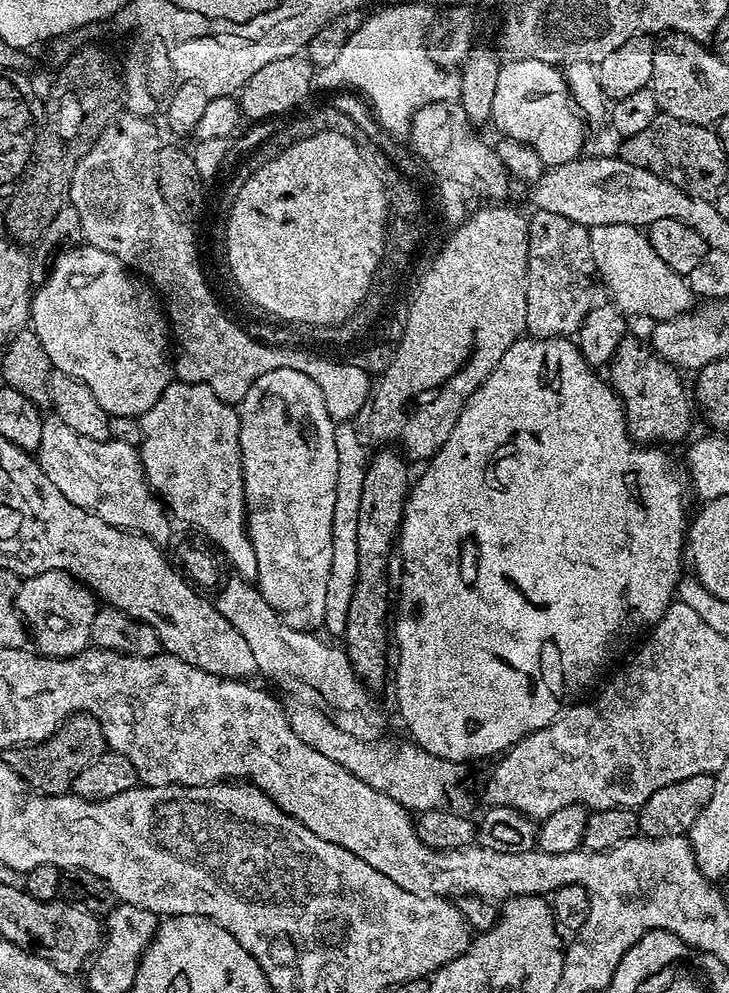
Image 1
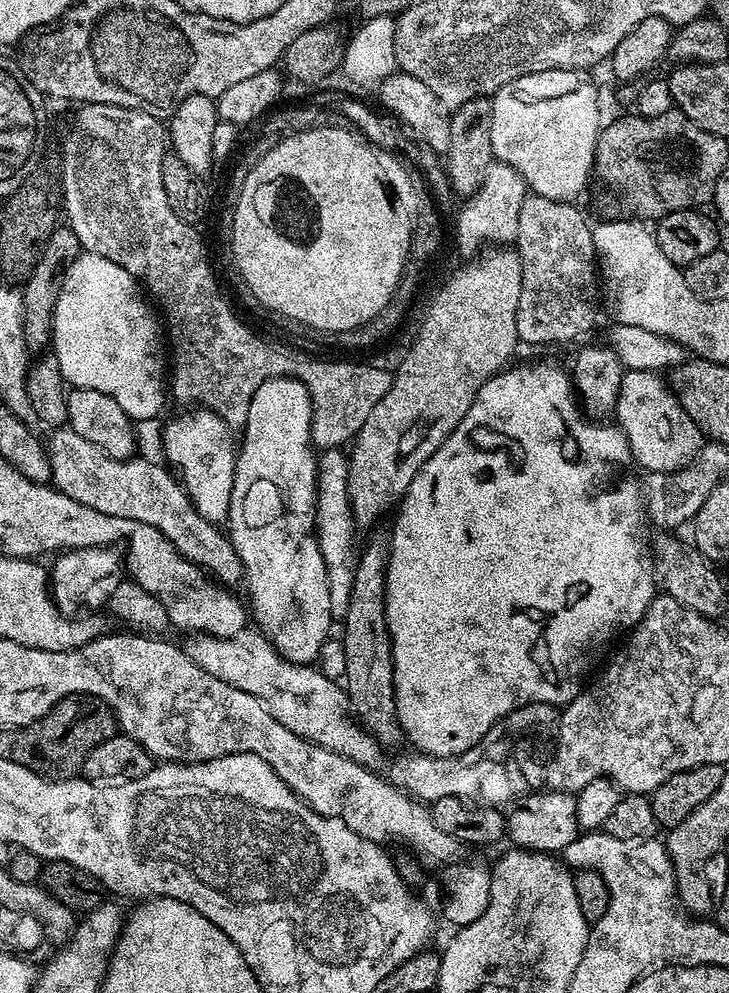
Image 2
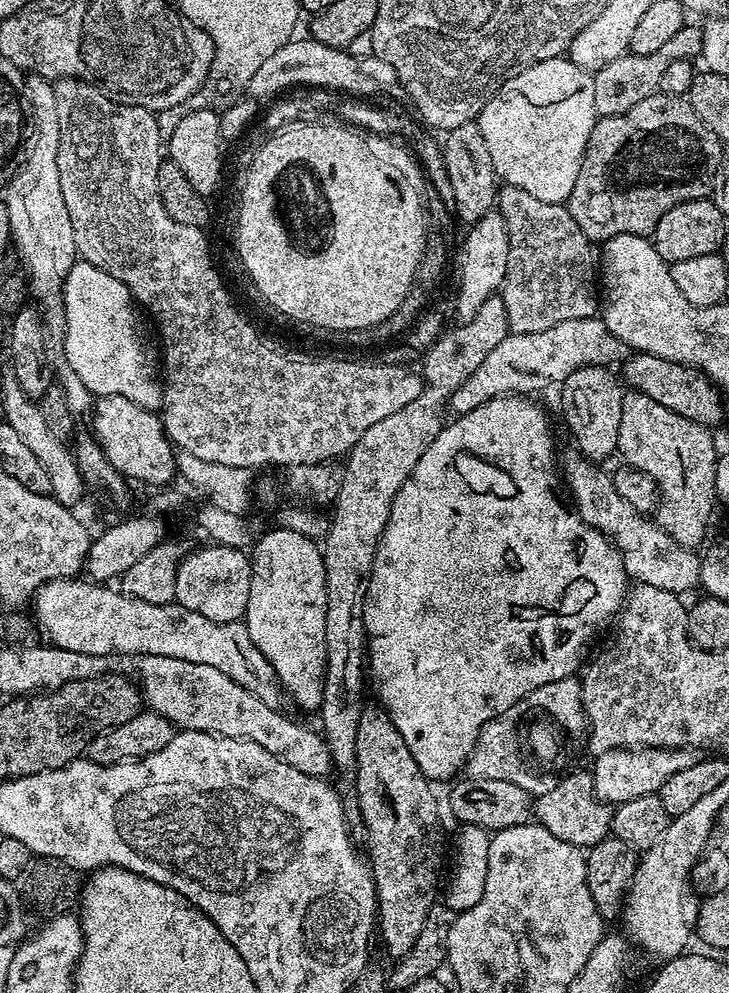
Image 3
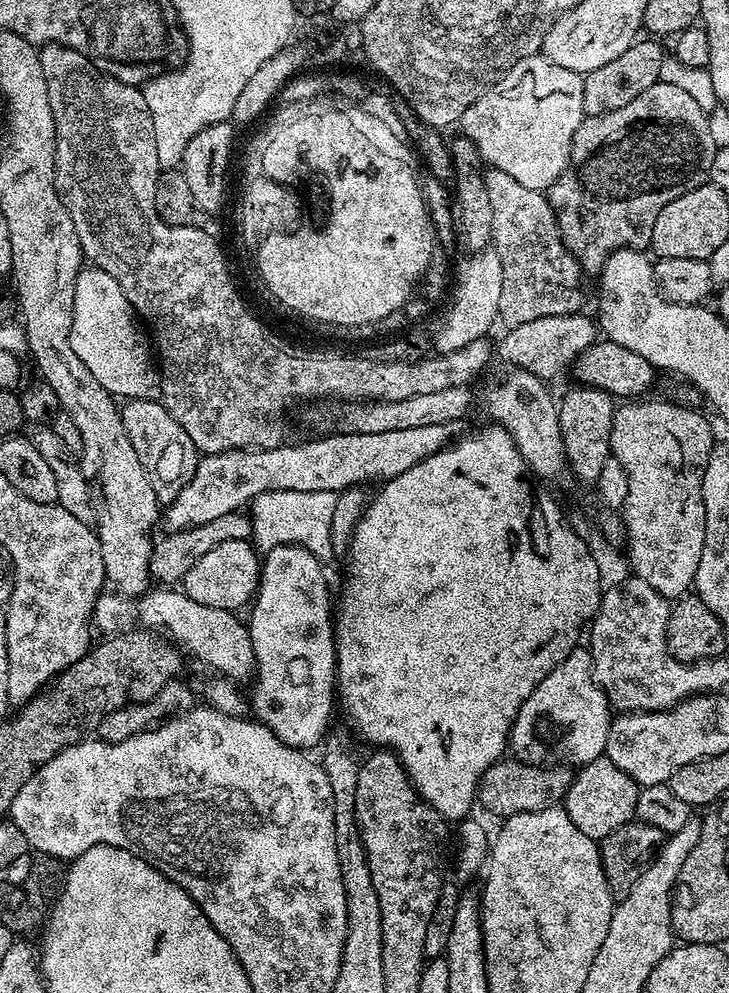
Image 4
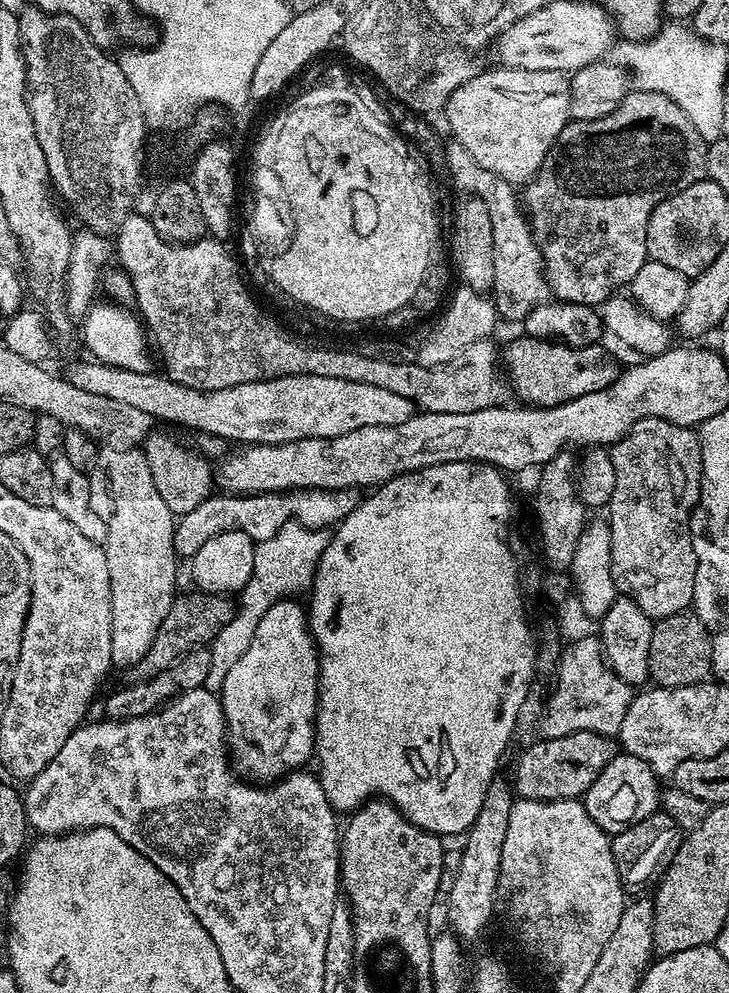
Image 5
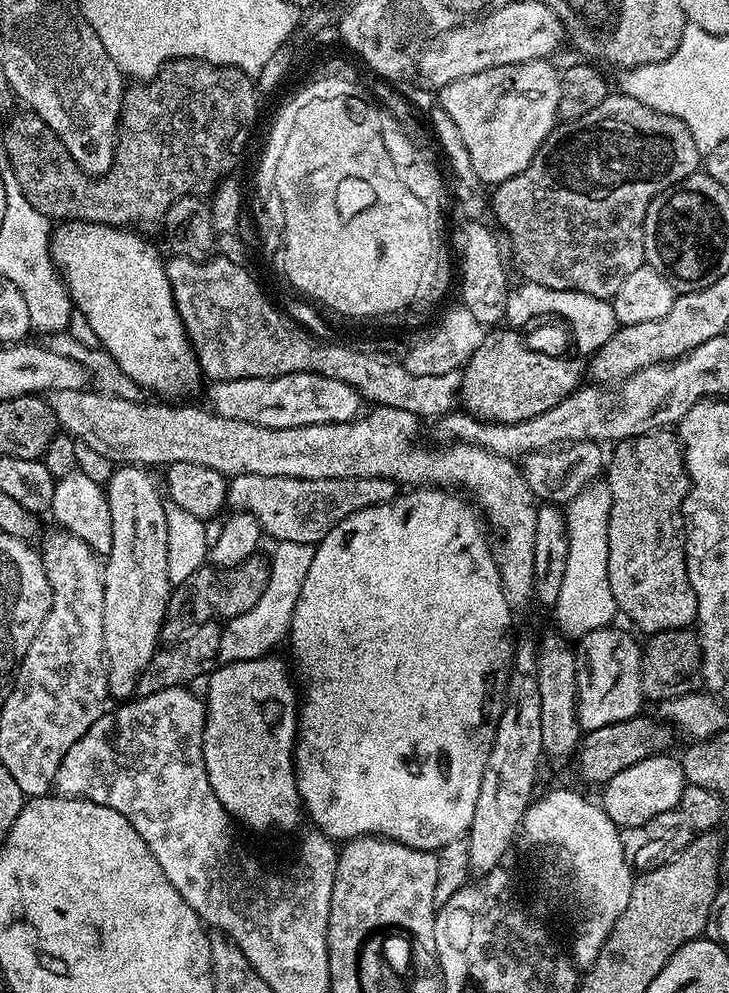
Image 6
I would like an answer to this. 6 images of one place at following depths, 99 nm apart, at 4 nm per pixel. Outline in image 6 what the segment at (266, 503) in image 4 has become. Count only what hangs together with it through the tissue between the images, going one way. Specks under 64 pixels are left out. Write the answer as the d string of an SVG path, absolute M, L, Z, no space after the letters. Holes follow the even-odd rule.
M279 541L268 560L268 585L262 590L262 598L250 606L246 614L238 614L223 625L220 633L219 659L224 662L233 660L253 660L269 655L275 644L285 643L292 627L292 611L302 594L302 582L314 562L315 547L302 542Z

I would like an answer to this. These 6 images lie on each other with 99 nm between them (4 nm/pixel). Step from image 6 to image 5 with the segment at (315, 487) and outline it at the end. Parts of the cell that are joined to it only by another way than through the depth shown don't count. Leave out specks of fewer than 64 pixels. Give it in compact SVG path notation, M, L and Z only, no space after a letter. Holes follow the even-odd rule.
M297 488L290 492L259 492L253 496L213 494L202 502L202 506L176 520L176 555L191 558L202 546L202 542L210 542L210 538L218 538L218 534L227 532L241 532L253 542L274 538L274 534L278 534L278 530L282 530L282 526L289 521L307 528L328 530L345 520L360 504L361 499L361 493L355 488Z

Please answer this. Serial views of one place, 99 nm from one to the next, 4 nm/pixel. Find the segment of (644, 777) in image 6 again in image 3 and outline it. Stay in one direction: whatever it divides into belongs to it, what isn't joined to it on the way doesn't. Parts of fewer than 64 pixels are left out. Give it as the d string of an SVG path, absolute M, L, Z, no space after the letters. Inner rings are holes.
M569 771L559 777L551 788L545 788L534 800L534 816L539 824L564 842L576 844L582 850L592 848L609 835L612 827L613 805L599 800L592 781L592 772Z

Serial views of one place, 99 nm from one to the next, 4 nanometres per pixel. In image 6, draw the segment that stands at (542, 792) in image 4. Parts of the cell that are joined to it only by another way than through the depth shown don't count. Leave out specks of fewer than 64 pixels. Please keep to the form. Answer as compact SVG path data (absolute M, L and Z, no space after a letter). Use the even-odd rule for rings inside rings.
M641 714L617 724L602 726L593 732L584 732L580 747L574 753L581 778L603 786L610 778L614 778L614 774L618 774L618 770L626 770L634 766L634 762L642 762L642 758L647 756L663 753L668 744L668 736L664 733L665 725L659 719L647 720L646 716Z

